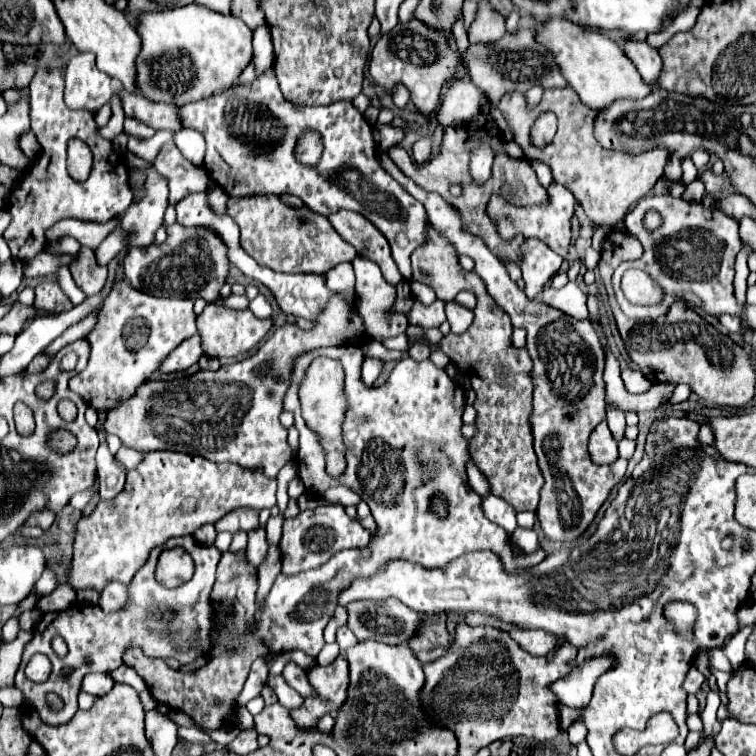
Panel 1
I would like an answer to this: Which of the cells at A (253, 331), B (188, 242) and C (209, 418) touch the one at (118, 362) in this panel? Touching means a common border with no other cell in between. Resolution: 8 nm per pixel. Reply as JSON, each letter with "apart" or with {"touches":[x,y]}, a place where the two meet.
{"A":{"touches":[196,325]},"B":{"touches":[155,296]},"C":{"touches":[130,395]}}

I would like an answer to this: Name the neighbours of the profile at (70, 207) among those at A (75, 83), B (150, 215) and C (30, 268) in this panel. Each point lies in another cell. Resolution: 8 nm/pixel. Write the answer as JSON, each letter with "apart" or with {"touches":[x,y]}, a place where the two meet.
{"A":{"touches":[69,106]},"B":{"touches":[130,204]},"C":{"touches":[35,255]}}

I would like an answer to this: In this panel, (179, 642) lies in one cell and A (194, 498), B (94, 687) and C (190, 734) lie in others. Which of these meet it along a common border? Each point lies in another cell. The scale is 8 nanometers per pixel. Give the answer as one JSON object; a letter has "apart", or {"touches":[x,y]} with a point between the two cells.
{"A":{"touches":[143,564]},"B":{"touches":[91,674]},"C":"apart"}

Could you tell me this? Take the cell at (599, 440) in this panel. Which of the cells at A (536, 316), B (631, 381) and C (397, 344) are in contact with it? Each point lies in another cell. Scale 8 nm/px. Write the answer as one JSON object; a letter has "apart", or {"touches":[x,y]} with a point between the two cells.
{"A":{"touches":[588,451]},"B":"apart","C":"apart"}

